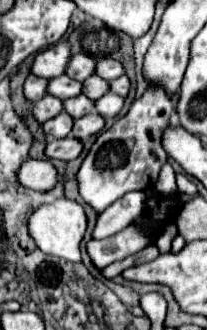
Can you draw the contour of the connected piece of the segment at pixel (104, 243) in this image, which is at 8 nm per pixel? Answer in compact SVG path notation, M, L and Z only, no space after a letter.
M129 225L121 233L115 233L107 239L99 239L99 241L91 239L87 243L87 253L89 253L89 257L97 269L105 269L107 265L111 265L115 261L125 259L125 257L145 249L147 241L149 239L141 227Z

